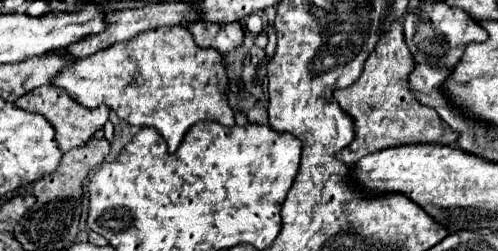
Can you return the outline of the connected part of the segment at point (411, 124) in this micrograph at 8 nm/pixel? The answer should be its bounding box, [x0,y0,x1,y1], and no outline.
[332,21,456,165]

